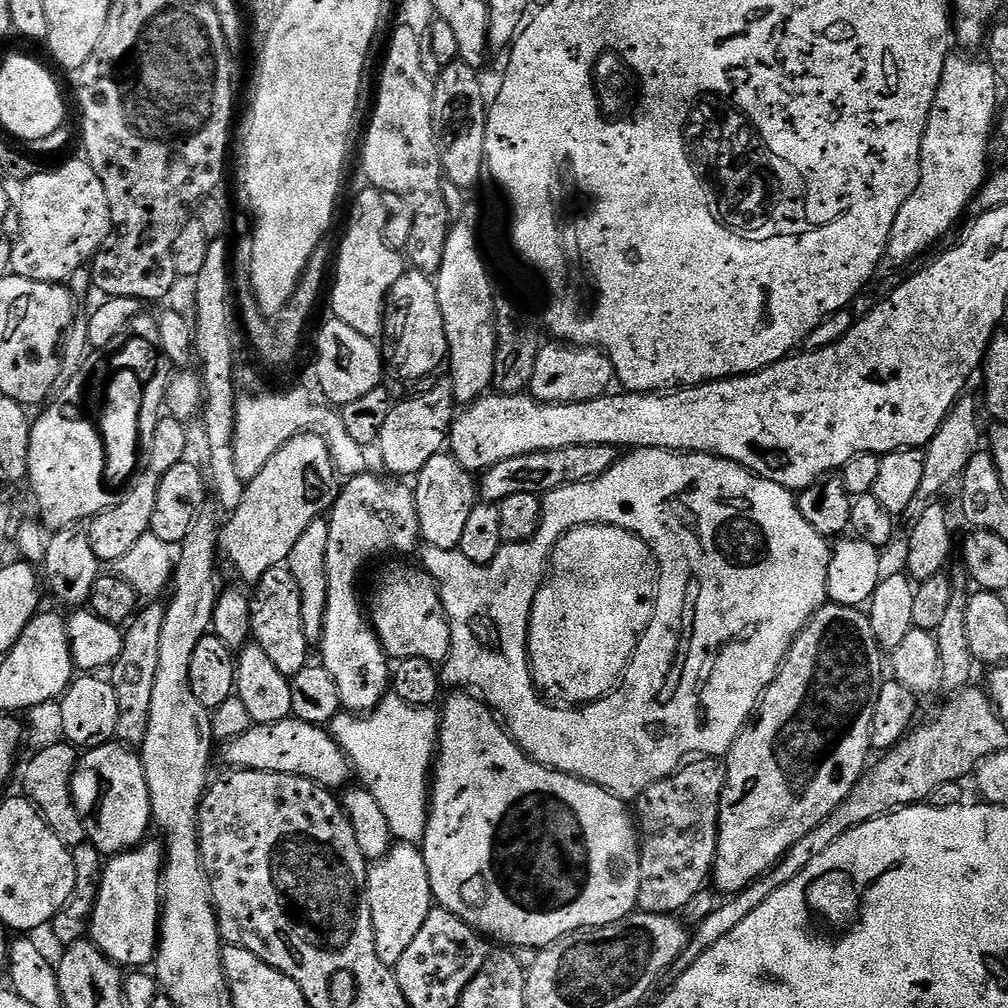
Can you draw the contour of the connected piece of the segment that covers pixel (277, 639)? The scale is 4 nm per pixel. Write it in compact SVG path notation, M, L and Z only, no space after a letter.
M287 566L266 570L266 574L262 574L262 578L254 585L250 599L251 639L258 646L262 646L262 650L266 650L270 662L274 662L281 674L289 678L298 674L298 670L309 667L310 645L306 638L306 630L302 626L302 594L298 590L298 582L292 571Z

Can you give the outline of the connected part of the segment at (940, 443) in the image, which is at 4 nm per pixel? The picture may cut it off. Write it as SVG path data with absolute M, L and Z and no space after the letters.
M969 394L961 395L960 399L956 401L956 405L948 412L948 417L942 422L942 426L934 434L934 438L927 444L924 457L926 458L926 467L922 474L922 483L918 486L918 494L914 494L914 502L910 502L910 506L906 506L904 516L909 521L915 522L926 509L941 499L940 491L943 488L948 488L959 481L960 476L966 470L966 462L970 462L970 458L981 451L982 448L982 428L976 425L976 404L978 408L978 400Z

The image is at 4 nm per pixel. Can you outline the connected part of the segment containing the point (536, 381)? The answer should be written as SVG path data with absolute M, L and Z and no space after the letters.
M567 342L545 343L538 354L538 362L534 362L534 378L530 385L530 395L533 400L542 404L577 404L593 400L605 395L608 388L614 384L612 359L596 346L573 346Z

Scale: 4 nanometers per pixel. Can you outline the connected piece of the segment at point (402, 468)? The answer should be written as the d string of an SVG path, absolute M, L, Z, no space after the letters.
M443 382L421 396L412 396L401 404L400 401L393 403L378 441L385 469L396 478L414 478L422 470L422 466L430 462L430 458L445 451L449 443L449 432L457 415L458 404L453 400L452 386L448 382Z

